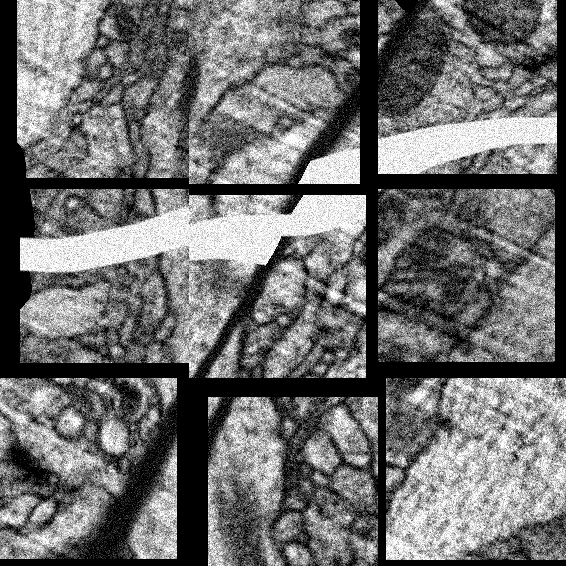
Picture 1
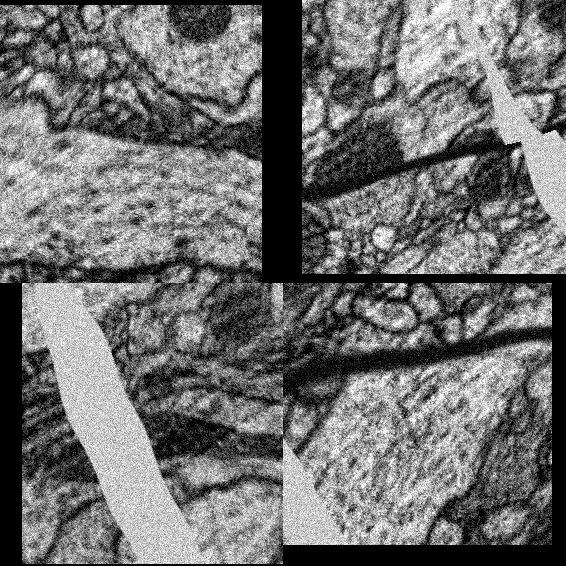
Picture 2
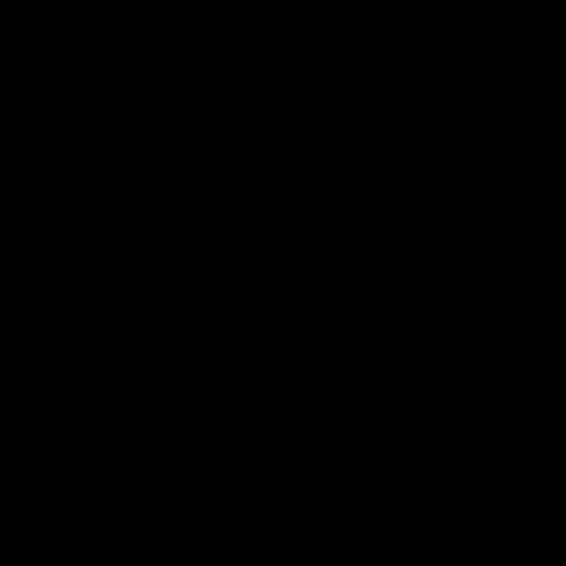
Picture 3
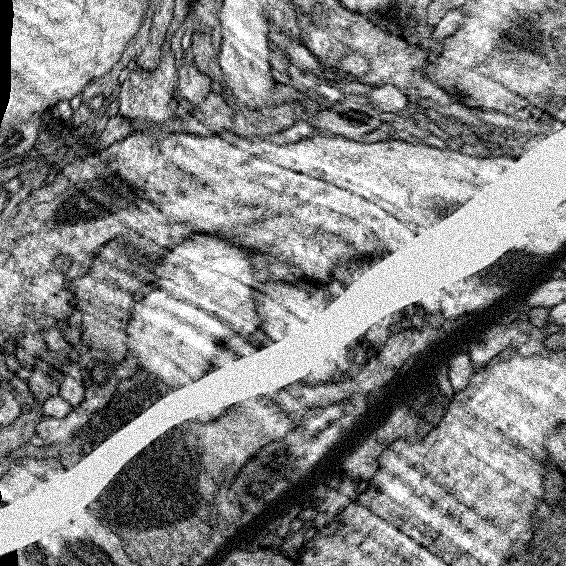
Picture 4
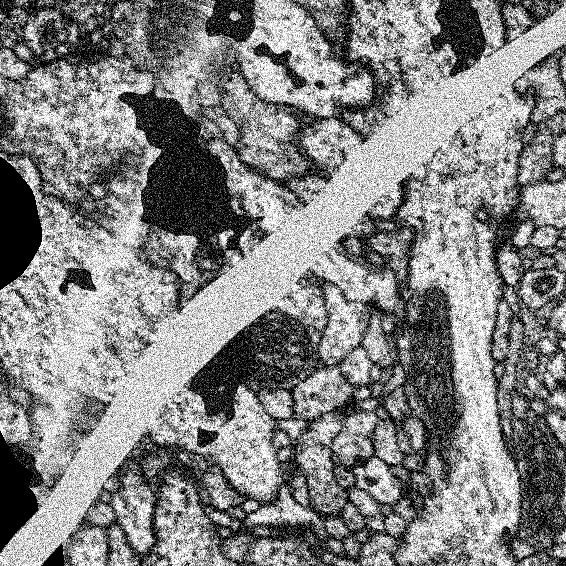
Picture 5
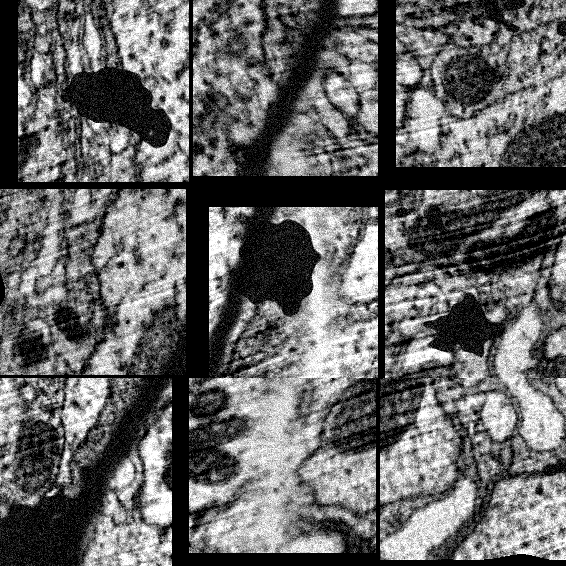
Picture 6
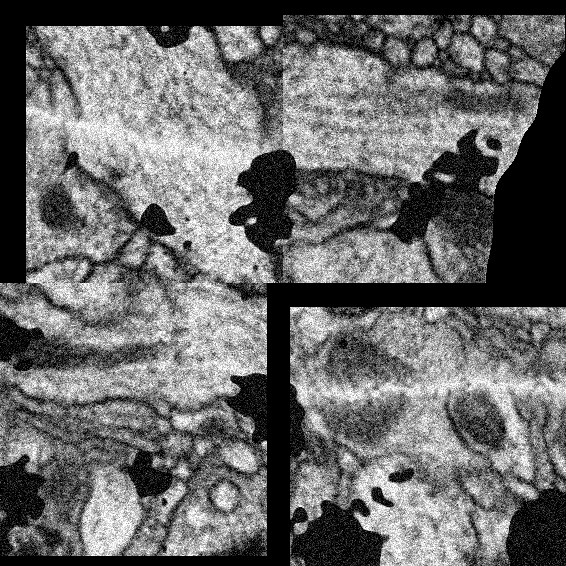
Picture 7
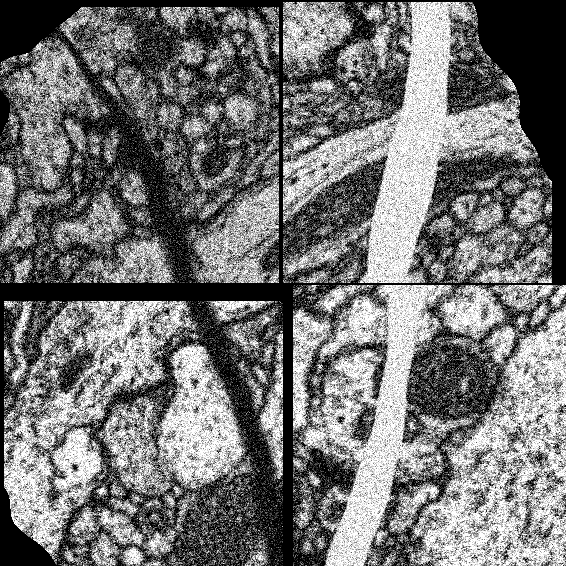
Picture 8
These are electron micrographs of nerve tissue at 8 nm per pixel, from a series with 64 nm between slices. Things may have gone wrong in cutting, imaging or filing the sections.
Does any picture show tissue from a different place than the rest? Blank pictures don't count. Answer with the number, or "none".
6

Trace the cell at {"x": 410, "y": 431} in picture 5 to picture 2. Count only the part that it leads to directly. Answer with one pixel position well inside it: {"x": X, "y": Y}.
{"x": 173, "y": 277}

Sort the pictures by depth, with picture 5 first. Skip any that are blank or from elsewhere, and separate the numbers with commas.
5, 8, 4, 1, 7, 2

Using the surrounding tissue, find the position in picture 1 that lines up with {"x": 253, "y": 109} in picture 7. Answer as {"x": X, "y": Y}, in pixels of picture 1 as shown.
{"x": 552, "y": 515}

